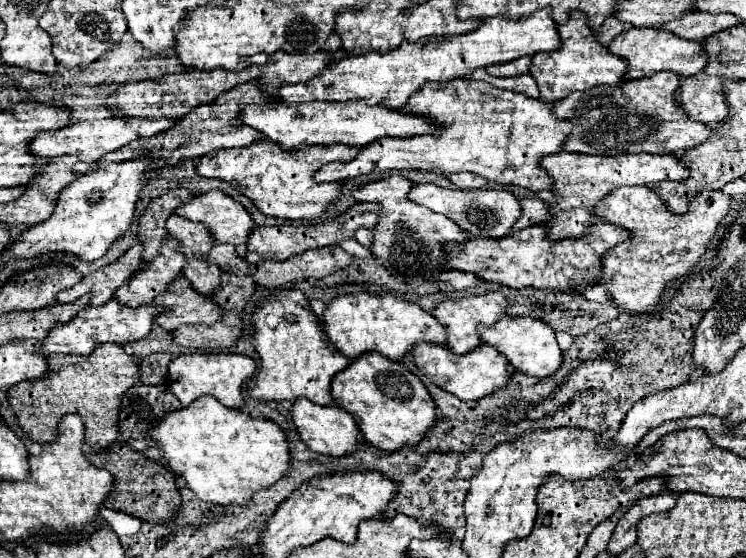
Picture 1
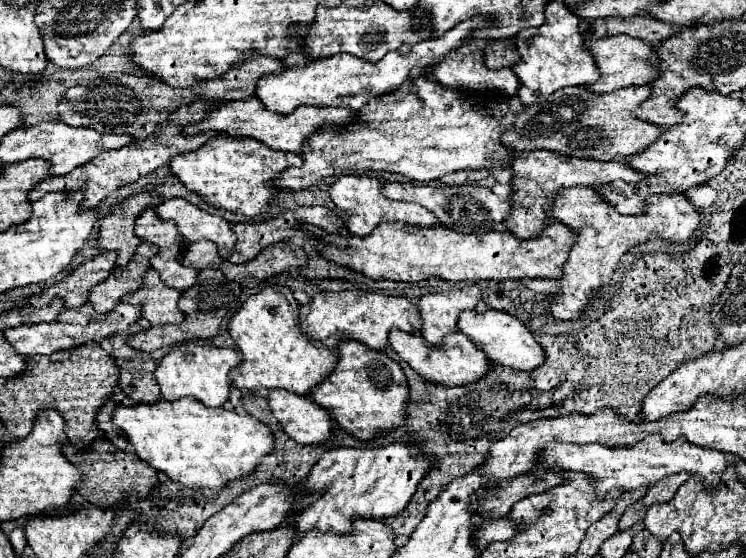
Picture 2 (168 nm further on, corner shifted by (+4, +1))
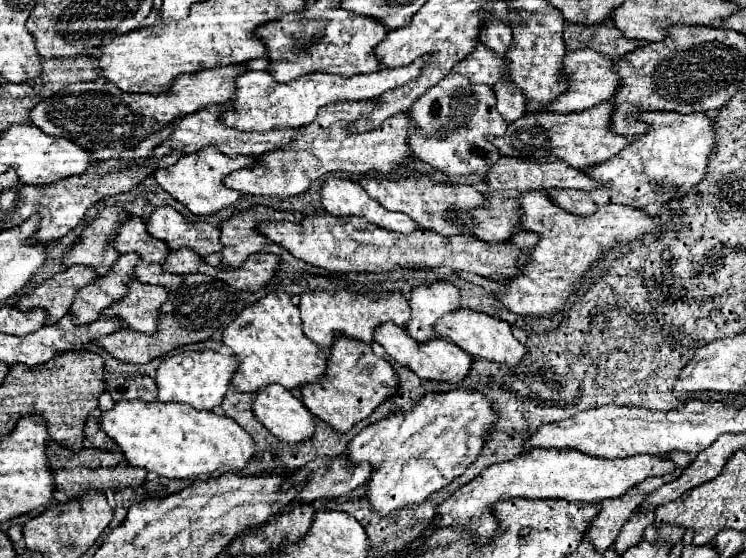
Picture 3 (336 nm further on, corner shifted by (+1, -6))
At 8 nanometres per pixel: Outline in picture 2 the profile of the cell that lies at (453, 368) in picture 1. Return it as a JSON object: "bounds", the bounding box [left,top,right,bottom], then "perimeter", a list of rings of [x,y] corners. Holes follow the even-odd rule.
{"bounds":[390,329,492,385],"perimeter":[[[392,329],[390,345],[402,361],[406,361],[418,375],[426,377],[426,381],[434,385],[470,385],[474,381],[480,381],[480,377],[484,377],[492,369],[492,363],[488,361],[486,353],[480,353],[480,349],[460,331],[448,335],[442,347],[432,347],[422,335],[410,335],[400,329]]]}

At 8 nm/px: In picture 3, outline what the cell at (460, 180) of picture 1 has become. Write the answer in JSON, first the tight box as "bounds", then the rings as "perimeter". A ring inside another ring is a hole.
{"bounds":[409,72,507,180],"perimeter":[[[451,72],[429,88],[409,108],[409,148],[411,152],[441,170],[449,180],[469,174],[485,176],[497,162],[499,150],[489,138],[503,136],[507,122],[495,108],[495,94],[487,84],[469,84],[465,76]]]}

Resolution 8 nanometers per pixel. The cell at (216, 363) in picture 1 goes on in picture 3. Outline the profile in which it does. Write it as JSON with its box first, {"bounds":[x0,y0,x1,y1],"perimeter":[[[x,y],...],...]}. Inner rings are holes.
{"bounds":[157,350,237,410],"perimeter":[[[203,350],[203,352],[181,352],[175,356],[169,356],[161,362],[157,368],[157,388],[161,402],[183,402],[191,404],[197,410],[213,410],[223,402],[223,396],[227,392],[227,386],[237,370],[237,358],[229,354],[219,354],[215,350]]]}

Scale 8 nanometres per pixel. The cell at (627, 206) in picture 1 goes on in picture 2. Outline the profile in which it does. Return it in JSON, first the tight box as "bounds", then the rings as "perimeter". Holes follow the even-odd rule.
{"bounds":[550,187,704,319],"perimeter":[[[568,187],[554,201],[550,217],[562,221],[578,233],[570,257],[564,265],[564,277],[560,279],[562,295],[556,295],[550,311],[556,319],[578,319],[588,305],[594,301],[594,293],[600,293],[612,283],[612,273],[620,263],[622,255],[632,251],[636,245],[646,243],[650,235],[662,237],[674,245],[684,245],[692,239],[704,215],[692,205],[684,193],[654,195],[646,201],[646,213],[642,215],[620,215],[614,205],[604,201],[604,197],[594,187]]]}

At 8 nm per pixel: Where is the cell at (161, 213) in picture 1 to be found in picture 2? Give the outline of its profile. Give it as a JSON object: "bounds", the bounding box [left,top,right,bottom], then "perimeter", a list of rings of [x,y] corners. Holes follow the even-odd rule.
{"bounds":[98,191,156,265],"perimeter":[[[150,191],[132,195],[122,205],[112,207],[110,215],[100,221],[98,247],[106,251],[116,251],[116,265],[128,265],[132,253],[136,253],[142,239],[134,233],[134,223],[146,211],[146,207],[156,203],[156,199],[156,193],[152,197]]]}

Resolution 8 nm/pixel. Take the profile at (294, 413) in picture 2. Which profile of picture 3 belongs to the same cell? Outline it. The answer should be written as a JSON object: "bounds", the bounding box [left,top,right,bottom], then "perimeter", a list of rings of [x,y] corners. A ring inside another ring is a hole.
{"bounds":[251,384,315,442],"perimeter":[[[279,384],[255,392],[251,404],[255,418],[281,442],[303,442],[313,436],[315,418],[299,398]]]}

